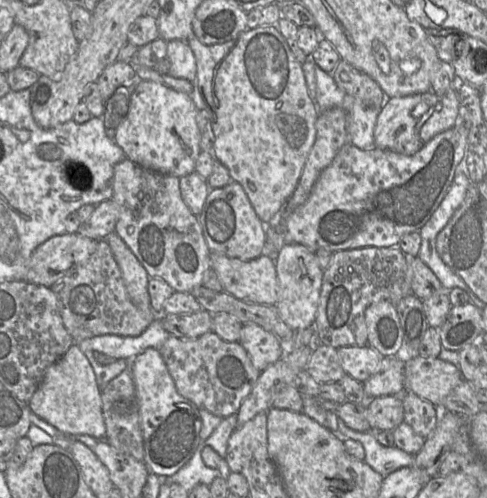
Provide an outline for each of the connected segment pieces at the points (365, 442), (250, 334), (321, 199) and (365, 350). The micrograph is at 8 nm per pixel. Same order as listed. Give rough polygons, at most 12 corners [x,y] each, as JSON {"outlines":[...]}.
{"outlines":[[[339,418],[338,430],[363,445],[364,461],[383,477],[413,465],[415,455],[381,445],[370,431]],[[242,325],[239,343],[260,372],[287,351],[276,335]],[[458,122],[413,155],[348,142],[285,242],[398,246],[466,157]],[[369,345],[340,347],[345,373],[361,383],[384,357]]]}

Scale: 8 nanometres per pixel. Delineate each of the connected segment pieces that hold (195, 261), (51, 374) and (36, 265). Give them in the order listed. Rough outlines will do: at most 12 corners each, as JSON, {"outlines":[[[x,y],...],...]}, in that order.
{"outlines":[[[114,166],[114,232],[150,278],[203,284],[210,250],[179,179]],[[74,343],[28,405],[63,434],[103,440],[101,391]],[[79,233],[32,253],[25,281],[51,288],[95,251]]]}

